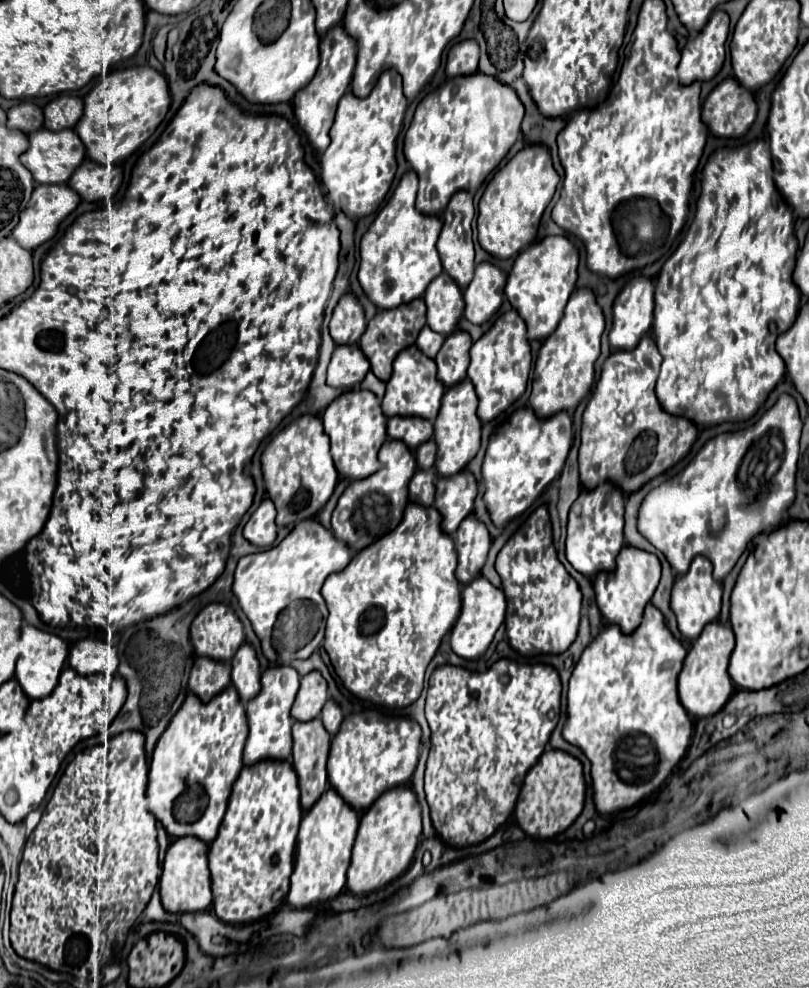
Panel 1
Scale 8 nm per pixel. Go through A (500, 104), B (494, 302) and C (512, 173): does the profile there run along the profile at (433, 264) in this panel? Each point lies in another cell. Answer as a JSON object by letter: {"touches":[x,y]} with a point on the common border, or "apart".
{"A":{"touches":[416,195]},"B":"apart","C":"apart"}

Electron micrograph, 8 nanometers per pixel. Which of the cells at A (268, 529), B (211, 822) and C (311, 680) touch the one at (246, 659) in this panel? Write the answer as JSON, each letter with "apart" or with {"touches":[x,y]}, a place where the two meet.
{"A":"apart","B":{"touches":[238,695]},"C":"apart"}

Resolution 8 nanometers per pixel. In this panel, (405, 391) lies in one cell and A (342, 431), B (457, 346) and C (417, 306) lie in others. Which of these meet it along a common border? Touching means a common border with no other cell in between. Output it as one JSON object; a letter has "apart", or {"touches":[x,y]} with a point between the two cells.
{"A":{"touches":[382,409]},"B":{"touches":[436,374]},"C":{"touches":[395,358]}}

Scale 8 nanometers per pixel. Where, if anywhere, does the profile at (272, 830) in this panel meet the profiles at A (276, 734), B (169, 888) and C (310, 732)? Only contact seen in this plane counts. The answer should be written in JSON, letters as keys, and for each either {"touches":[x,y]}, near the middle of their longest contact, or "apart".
{"A":{"touches":[268,758]},"B":{"touches":[209,876]},"C":{"touches":[297,785]}}

